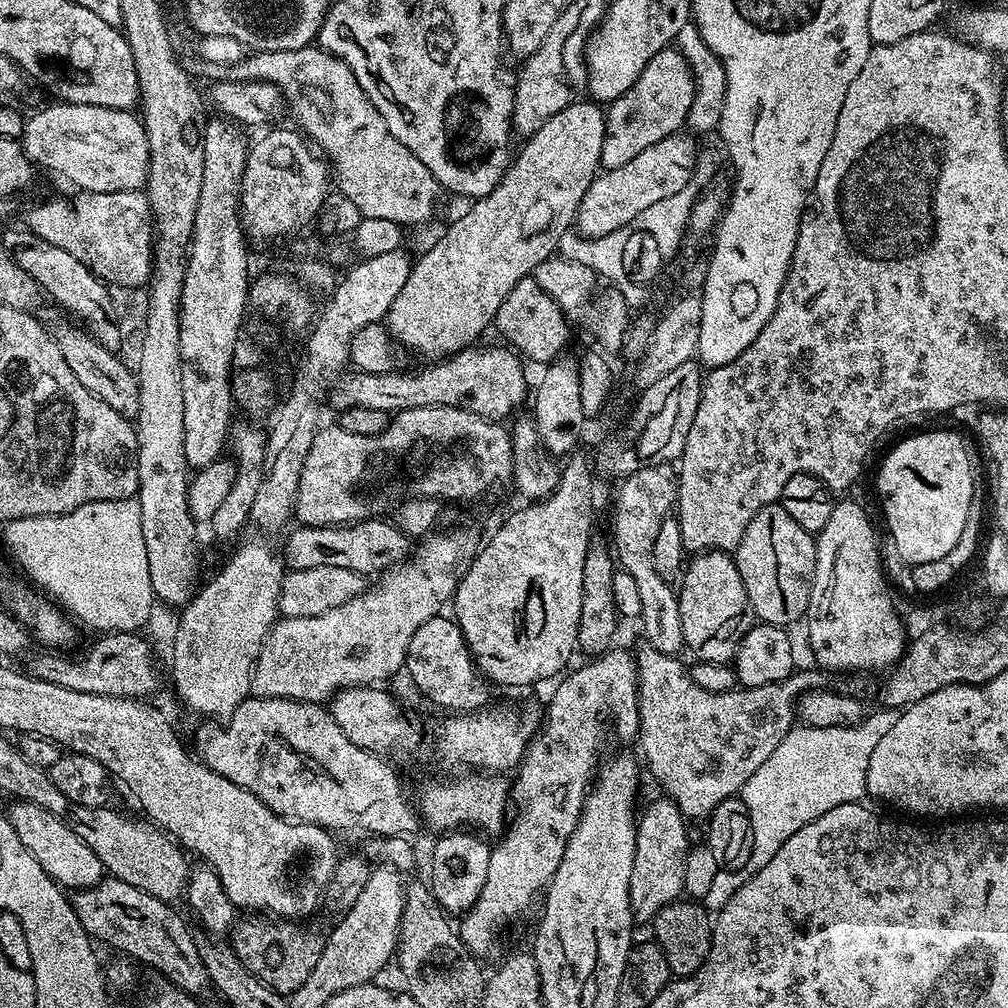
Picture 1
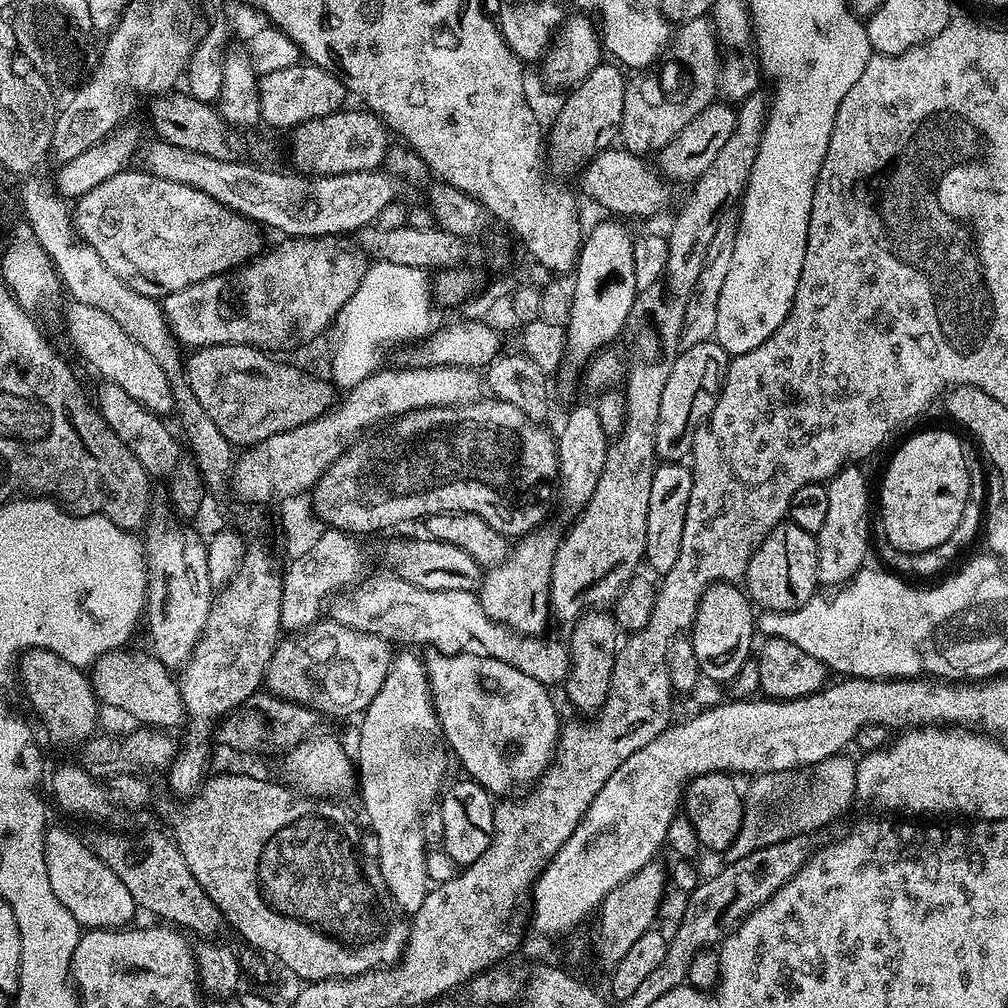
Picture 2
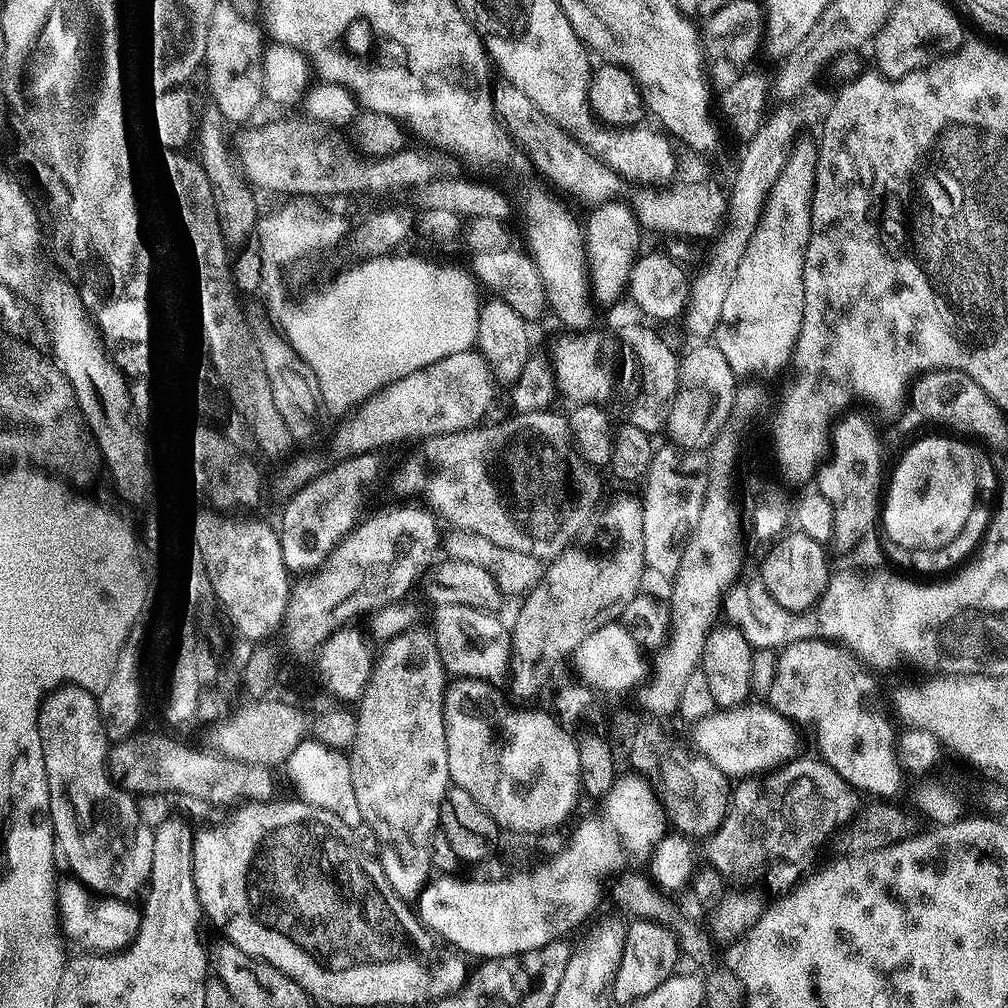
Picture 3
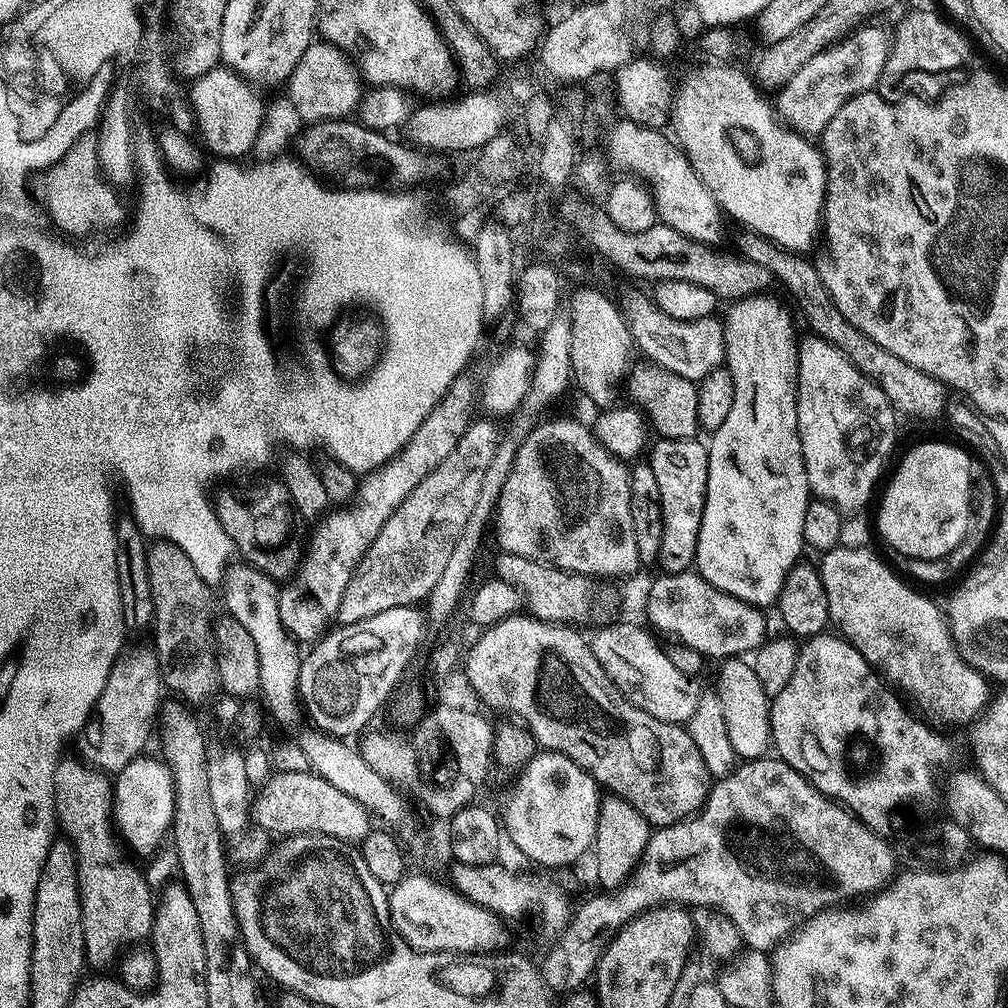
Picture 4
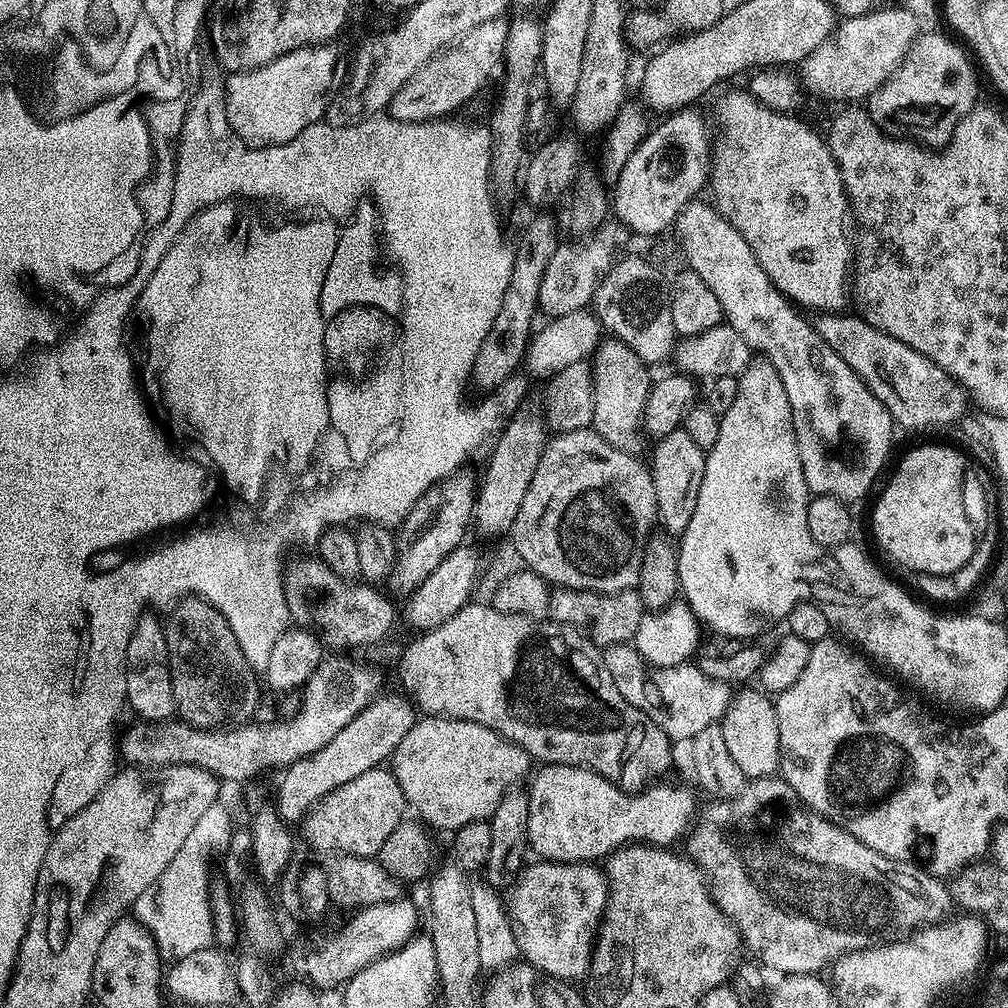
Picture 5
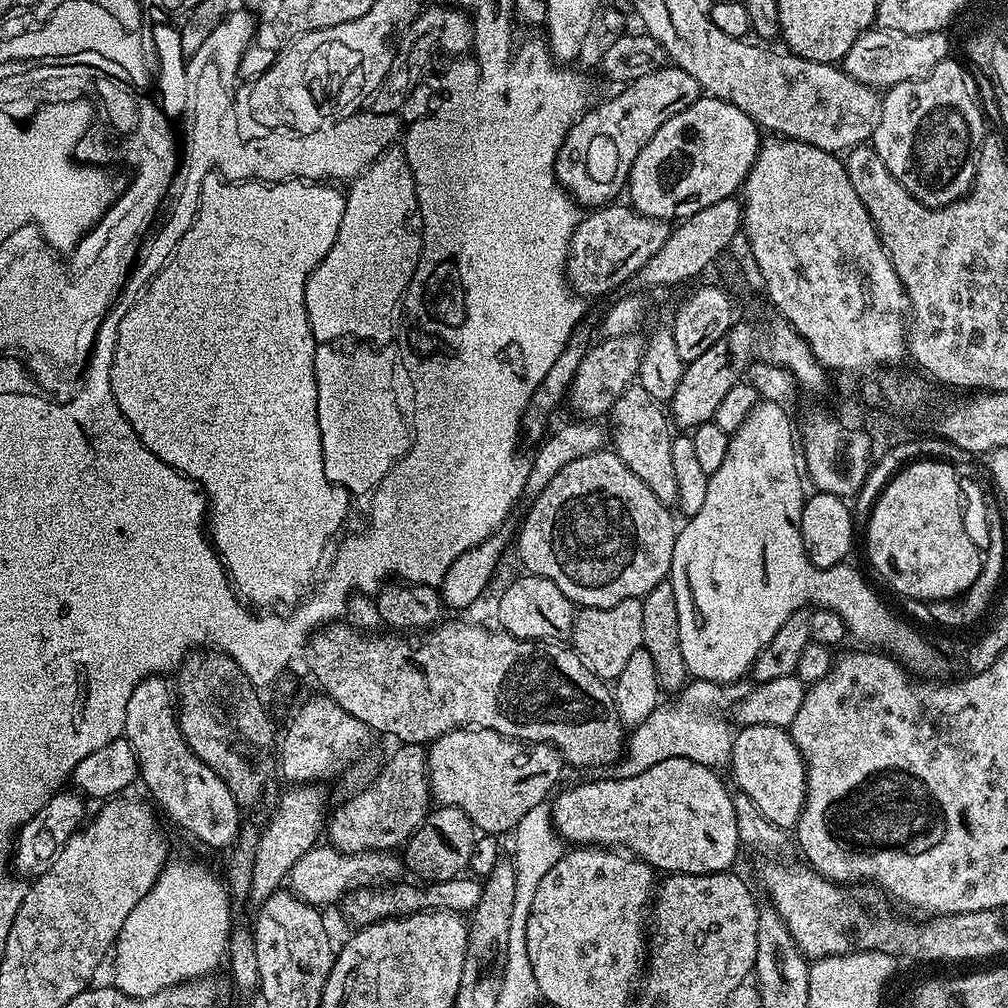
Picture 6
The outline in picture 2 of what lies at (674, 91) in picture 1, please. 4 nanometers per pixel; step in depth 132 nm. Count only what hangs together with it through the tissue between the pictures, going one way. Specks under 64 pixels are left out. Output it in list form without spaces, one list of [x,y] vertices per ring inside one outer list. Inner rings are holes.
[[[707,15],[685,20],[675,29],[674,52],[675,48],[677,58],[688,67],[688,76],[692,79],[688,93],[681,100],[668,100],[668,92],[660,85],[659,78],[648,76],[652,74],[636,74],[628,80],[619,139],[622,147],[636,156],[663,150],[688,125],[690,118],[717,99],[720,91],[722,48],[718,43],[717,29]]]

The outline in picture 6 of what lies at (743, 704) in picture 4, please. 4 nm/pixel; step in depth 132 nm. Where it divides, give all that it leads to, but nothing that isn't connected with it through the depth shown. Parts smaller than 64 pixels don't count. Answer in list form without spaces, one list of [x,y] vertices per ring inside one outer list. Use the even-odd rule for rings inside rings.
[[[765,724],[743,725],[732,738],[730,769],[743,795],[748,796],[762,810],[762,814],[776,828],[795,829],[804,810],[808,772],[796,743],[785,729]]]

